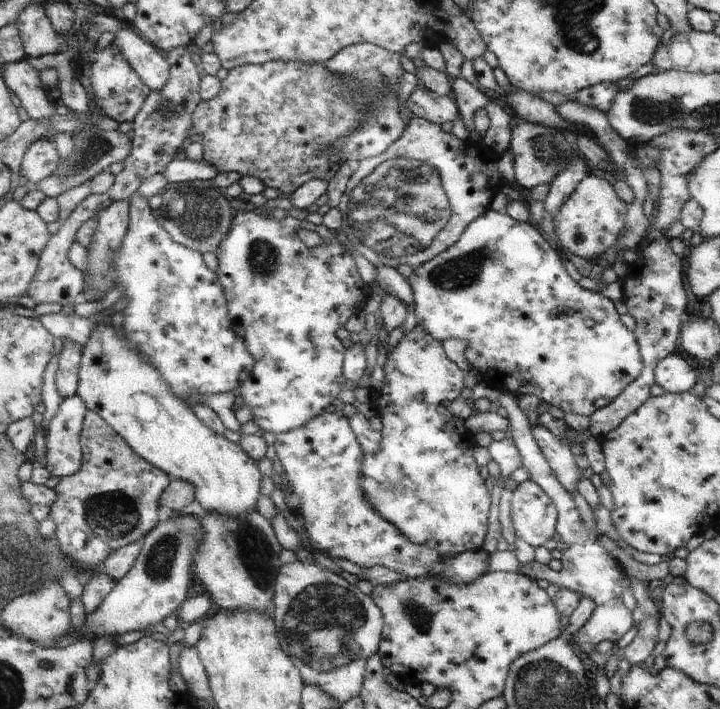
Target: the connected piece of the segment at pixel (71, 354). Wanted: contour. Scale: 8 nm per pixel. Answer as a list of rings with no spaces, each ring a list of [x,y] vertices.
[[[66,340],[59,354],[56,374],[56,391],[63,398],[78,394],[80,370],[82,368],[83,347],[75,341]]]

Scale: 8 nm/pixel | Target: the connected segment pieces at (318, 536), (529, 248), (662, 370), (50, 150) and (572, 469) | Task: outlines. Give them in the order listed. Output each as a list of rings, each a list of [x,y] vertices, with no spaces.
[[[338,409],[334,413],[324,411],[303,426],[278,434],[274,448],[288,476],[290,490],[302,498],[299,516],[313,550],[319,550],[331,559],[349,560],[361,569],[383,565],[409,579],[431,575],[435,564],[445,561],[435,549],[412,543],[370,503],[362,487],[364,447],[357,440],[348,418]]]
[[[489,208],[483,216],[468,226],[457,244],[445,252],[439,253],[433,260],[414,268],[408,281],[411,283],[416,298],[417,325],[421,325],[439,342],[451,340],[451,338],[461,338],[461,340],[467,341],[468,346],[464,356],[480,372],[480,375],[482,374],[483,382],[486,385],[496,387],[501,392],[514,393],[518,397],[534,394],[541,402],[558,407],[565,413],[571,412],[591,418],[593,413],[609,406],[616,398],[619,398],[624,390],[641,376],[641,373],[644,372],[645,363],[641,354],[640,342],[637,340],[636,334],[623,324],[621,314],[615,308],[615,302],[600,292],[591,292],[575,282],[567,274],[563,261],[564,257],[558,247],[553,246],[550,238],[536,224],[519,222],[512,216]]]
[[[672,354],[656,366],[655,382],[665,393],[687,393],[695,384],[695,372],[681,356]]]
[[[49,139],[31,143],[23,160],[22,175],[28,179],[29,186],[53,175],[62,161],[57,148]]]
[[[538,418],[532,425],[532,431],[543,454],[547,457],[550,467],[557,473],[560,483],[571,493],[577,490],[581,469],[575,464],[575,456],[569,449],[570,444],[561,441]]]

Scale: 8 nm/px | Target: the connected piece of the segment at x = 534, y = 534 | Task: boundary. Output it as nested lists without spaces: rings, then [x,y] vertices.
[[[533,479],[513,490],[511,520],[515,534],[533,548],[557,539],[558,508],[549,493]]]

